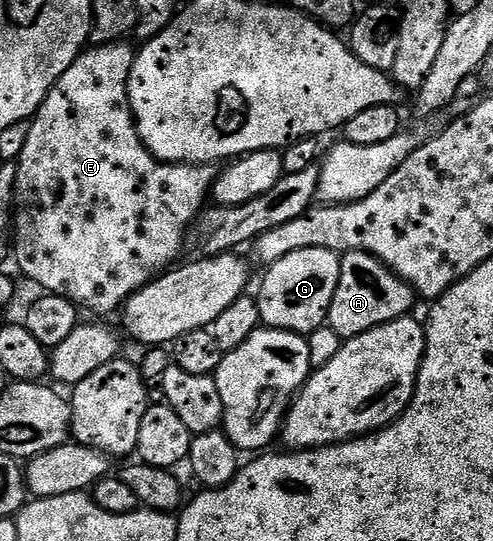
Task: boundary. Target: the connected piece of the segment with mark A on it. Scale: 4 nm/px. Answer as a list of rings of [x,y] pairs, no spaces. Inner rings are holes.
[[[345,252],[340,258],[338,290],[334,290],[326,324],[344,340],[352,340],[366,330],[409,315],[415,300],[418,300],[417,293],[401,276],[395,276],[381,260],[368,252]]]

